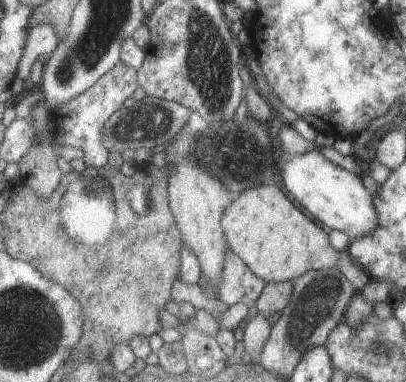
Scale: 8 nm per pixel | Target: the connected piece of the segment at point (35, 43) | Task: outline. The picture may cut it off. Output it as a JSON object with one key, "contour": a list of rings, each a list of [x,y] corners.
{"contour":[[[42,25],[30,30],[29,43],[26,48],[25,58],[21,62],[19,78],[30,85],[32,78],[32,65],[42,54],[53,55],[62,42],[58,36],[56,26]]]}

